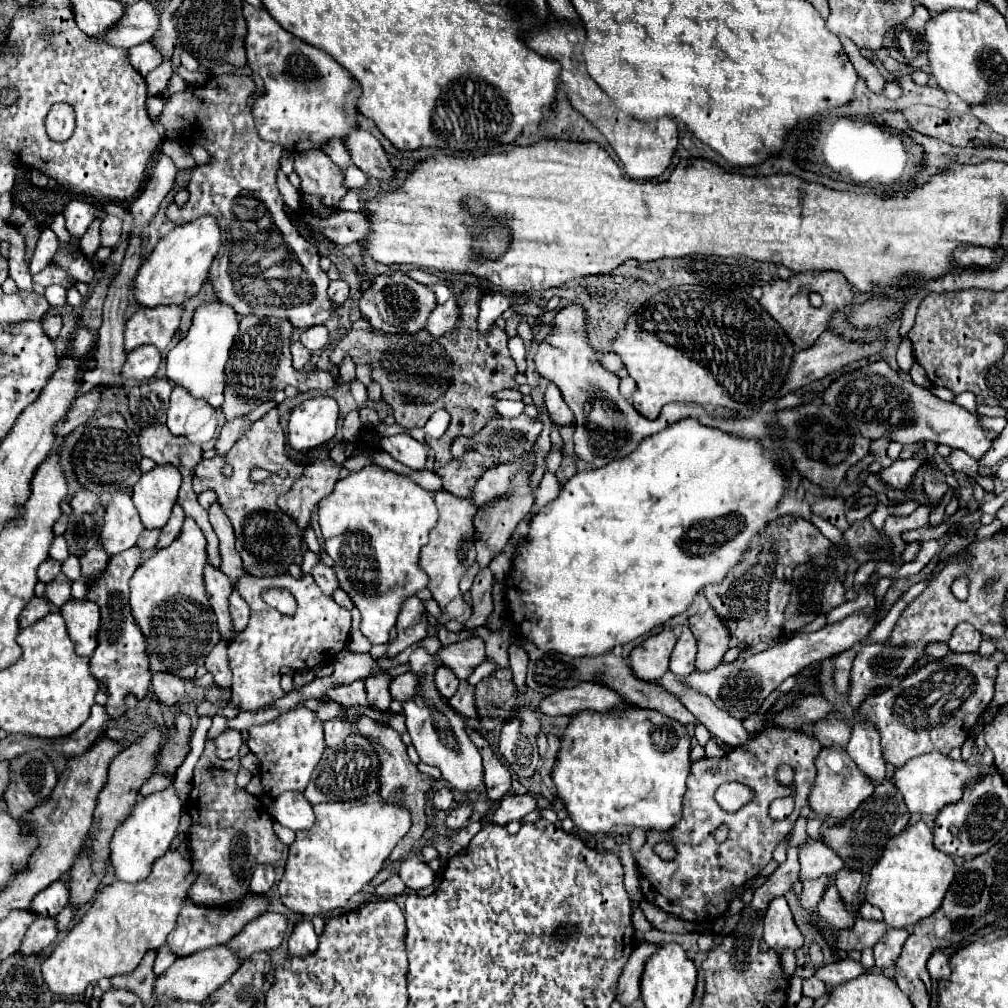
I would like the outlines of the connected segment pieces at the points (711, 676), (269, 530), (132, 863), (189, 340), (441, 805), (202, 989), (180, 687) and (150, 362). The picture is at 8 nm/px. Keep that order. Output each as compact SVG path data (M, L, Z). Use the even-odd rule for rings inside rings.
M853 614L853 616L847 616L845 620L841 620L837 624L825 626L813 634L793 636L793 638L789 638L781 644L775 644L773 648L767 648L767 650L753 654L749 658L735 660L731 664L719 664L717 668L713 668L709 672L691 672L689 676L681 678L681 684L685 684L687 688L691 688L695 692L709 696L719 708L723 708L731 716L743 720L747 714L757 712L761 708L763 700L773 690L777 690L783 680L801 672L809 664L821 662L833 654L849 650L855 642L863 640L873 626L875 626L875 616Z
M273 406L233 444L233 448L225 456L201 460L201 464L197 464L195 468L195 476L193 476L195 492L201 494L207 488L213 488L217 492L219 504L233 524L237 538L237 552L241 554L245 570L251 576L263 578L263 576L285 574L289 564L293 564L303 550L303 536L299 526L289 514L277 508L277 498L291 490L291 486L303 476L303 470L309 464L329 460L329 450L327 446L317 446L307 450L303 456L307 456L309 462L291 462L287 458L285 434L279 424L279 410L277 406ZM223 464L233 466L233 476L229 478L223 476ZM251 464L267 470L269 478L263 482L251 482L249 478Z
M173 786L139 800L129 818L115 830L111 840L111 864L115 868L115 876L123 882L145 880L151 872L151 864L169 850L171 840L175 838L179 828L179 816L181 802L175 796Z
M211 300L201 304L193 312L193 324L187 336L167 352L167 378L185 386L193 396L207 400L215 408L223 406L223 388L225 388L225 364L233 348L235 336L239 332L239 318L229 304Z
M441 788L433 796L433 806L435 810L451 810L453 804L453 792L449 788Z
M227 944L207 948L207 950L189 954L189 956L181 956L175 960L175 964L169 970L165 970L161 976L157 976L157 982L155 982L157 1002L167 1002L173 998L205 1002L207 996L211 992L215 992L221 984L225 984L237 972L237 968L241 964L243 964L243 958L239 956L239 952L231 950Z
M157 672L153 676L153 690L163 704L181 702L185 696L185 680L171 672Z
M139 346L137 350L127 354L127 362L121 370L124 386L135 386L145 383L149 378L155 376L157 368L161 364L161 354L153 346Z

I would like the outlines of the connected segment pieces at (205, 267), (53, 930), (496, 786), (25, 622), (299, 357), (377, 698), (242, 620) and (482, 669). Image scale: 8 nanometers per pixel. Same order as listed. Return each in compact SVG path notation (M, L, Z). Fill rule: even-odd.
M201 216L199 220L175 226L151 252L149 260L137 272L135 298L143 306L181 304L197 294L209 276L209 266L221 248L221 230L215 216Z
M39 916L27 930L25 940L21 944L23 954L37 954L47 948L57 938L57 918L55 916Z
M451 708L455 716L459 716L465 724L465 730L469 732L471 742L479 748L481 756L483 756L483 766L485 766L485 786L487 786L487 796L491 800L501 800L509 790L511 790L511 770L503 764L503 760L497 756L497 752L491 748L491 744L483 738L483 734L479 730L473 730L467 722L469 718L463 716L461 712L457 712L455 708Z
M33 596L31 602L29 602L29 604L23 608L23 612L21 612L19 626L21 626L21 628L27 628L27 626L31 626L33 622L45 618L49 612L51 612L49 602L47 602L45 598L37 598L37 596Z
M293 344L291 346L291 354L293 354L293 364L297 366L297 368L301 368L309 358L311 358L311 352L307 350L307 348L303 348L301 344ZM303 362L303 364L301 364Z
M379 674L375 678L365 680L365 690L367 690L369 702L373 702L373 708L389 710L389 704L391 704L389 684L391 684L391 680L393 680L391 674Z
M237 590L231 592L231 598L229 598L229 610L231 610L231 616L233 616L233 626L235 626L235 634L239 634L245 624L249 622L249 604L241 598L241 594Z
M487 658L484 663L479 665L469 676L467 681L471 685L476 685L480 682L483 678L490 676L493 674L497 669L497 664L490 658Z

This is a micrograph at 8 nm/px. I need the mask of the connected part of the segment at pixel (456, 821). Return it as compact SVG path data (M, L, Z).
M461 804L459 808L455 808L455 810L449 812L449 816L447 816L447 828L449 830L459 830L461 826L465 826L465 822L467 822L469 816L471 816L471 806Z

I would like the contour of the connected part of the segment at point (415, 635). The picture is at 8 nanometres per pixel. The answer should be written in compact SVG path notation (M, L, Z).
M411 596L397 618L397 640L387 644L385 656L395 656L411 644L421 642L427 636L427 614L425 604L417 596Z

